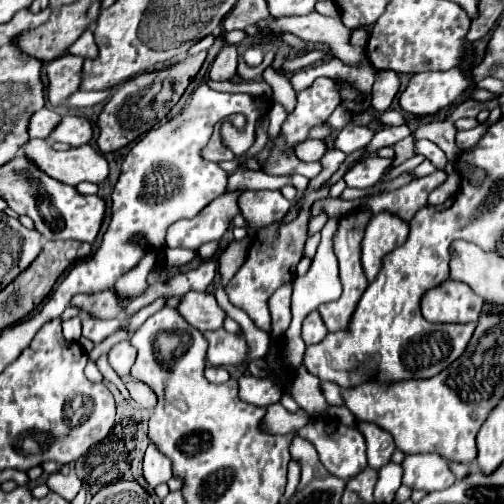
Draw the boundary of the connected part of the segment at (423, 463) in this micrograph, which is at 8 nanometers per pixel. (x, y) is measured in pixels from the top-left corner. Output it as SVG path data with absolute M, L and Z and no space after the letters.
M434 453L406 455L402 461L402 469L402 485L410 489L440 491L456 481L456 475L450 471L448 461Z

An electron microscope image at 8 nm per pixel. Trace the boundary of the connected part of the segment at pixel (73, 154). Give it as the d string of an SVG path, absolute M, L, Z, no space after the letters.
M32 139L22 153L50 173L50 177L68 185L78 185L82 181L102 183L108 177L108 161L92 145L54 151L44 139Z

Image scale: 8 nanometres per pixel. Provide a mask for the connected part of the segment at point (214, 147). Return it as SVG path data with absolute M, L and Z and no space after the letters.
M216 127L212 141L206 145L206 149L202 151L202 157L210 159L210 161L222 161L222 159L234 159L234 153L220 141L220 127Z

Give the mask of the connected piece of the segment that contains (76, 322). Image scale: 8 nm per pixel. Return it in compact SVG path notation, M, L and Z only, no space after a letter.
M72 317L72 319L64 321L62 329L64 329L64 337L68 341L78 341L80 339L80 317Z

